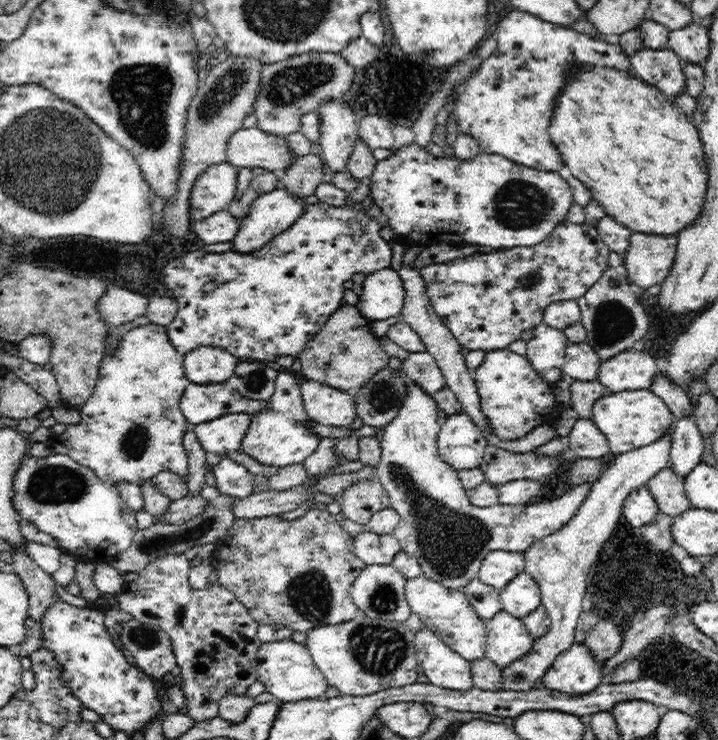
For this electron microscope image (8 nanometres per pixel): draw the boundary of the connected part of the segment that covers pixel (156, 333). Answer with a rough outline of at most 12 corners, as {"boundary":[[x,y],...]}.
{"boundary":[[165,326],[118,337],[49,434],[114,484],[186,478],[191,382]]}

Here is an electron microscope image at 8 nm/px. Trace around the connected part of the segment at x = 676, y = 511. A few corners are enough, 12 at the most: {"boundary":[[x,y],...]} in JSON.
{"boundary":[[670,467],[646,485],[660,513],[675,517],[692,508],[684,478]]}

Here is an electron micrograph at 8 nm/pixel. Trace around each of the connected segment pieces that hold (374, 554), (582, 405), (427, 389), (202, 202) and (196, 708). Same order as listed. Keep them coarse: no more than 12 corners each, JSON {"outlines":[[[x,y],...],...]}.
{"outlines":[[[366,528],[353,547],[366,565],[391,564],[401,551],[394,535]],[[597,378],[574,380],[571,407],[579,418],[593,416],[594,403],[608,394]],[[428,352],[410,353],[402,374],[431,397],[447,386]],[[204,170],[190,192],[191,220],[208,218],[234,200],[238,170]],[[170,553],[123,573],[117,608],[168,633],[196,722],[258,680],[258,626]]]}

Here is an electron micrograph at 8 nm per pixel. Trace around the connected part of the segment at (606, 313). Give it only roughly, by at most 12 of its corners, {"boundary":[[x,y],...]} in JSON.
{"boundary":[[614,267],[577,302],[602,361],[650,328],[638,291]]}

